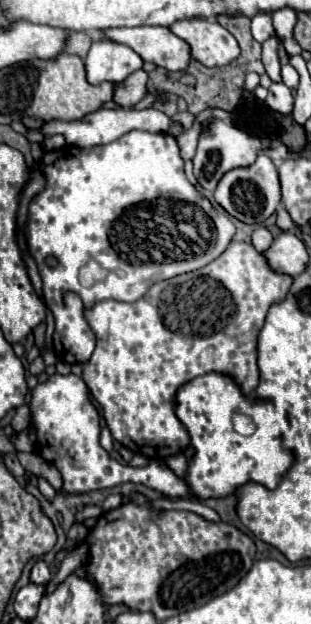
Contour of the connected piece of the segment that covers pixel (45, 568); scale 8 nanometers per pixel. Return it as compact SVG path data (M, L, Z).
M36 561L34 567L32 567L32 573L30 573L30 581L32 583L48 583L52 577L50 573L50 565L46 561Z

